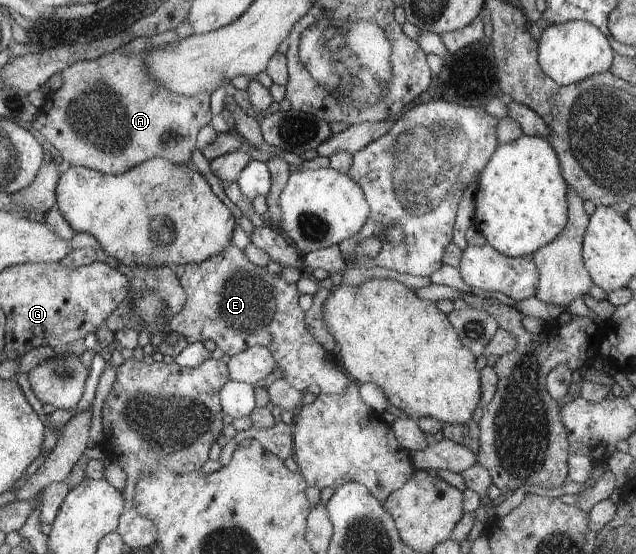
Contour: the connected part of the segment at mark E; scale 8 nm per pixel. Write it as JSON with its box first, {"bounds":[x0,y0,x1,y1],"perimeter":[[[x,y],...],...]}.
{"bounds":[168,245,352,395],"perimeter":[[[232,245],[232,247],[227,247],[226,250],[222,251],[222,253],[219,253],[218,255],[213,255],[204,263],[188,263],[188,265],[185,265],[184,269],[184,275],[180,277],[179,282],[182,284],[182,287],[184,287],[186,301],[184,304],[184,309],[182,309],[180,313],[173,315],[172,319],[170,319],[168,323],[172,332],[182,335],[182,337],[186,339],[186,343],[189,344],[193,344],[194,342],[214,341],[217,347],[220,347],[220,349],[222,349],[226,355],[230,356],[238,355],[252,346],[266,347],[266,349],[272,353],[272,357],[274,357],[277,367],[282,371],[282,379],[286,379],[286,381],[288,381],[292,387],[298,389],[298,391],[304,391],[308,389],[310,385],[318,385],[321,393],[332,395],[336,393],[336,395],[344,395],[344,391],[348,389],[348,385],[350,385],[350,381],[352,379],[340,367],[334,367],[332,365],[332,362],[329,361],[330,353],[327,352],[307,330],[304,319],[306,312],[300,309],[299,297],[301,296],[301,293],[298,292],[296,283],[286,283],[281,274],[270,273],[270,271],[268,271],[266,268],[261,268],[259,265],[252,263],[246,252],[244,250],[240,250],[235,245]]]}

